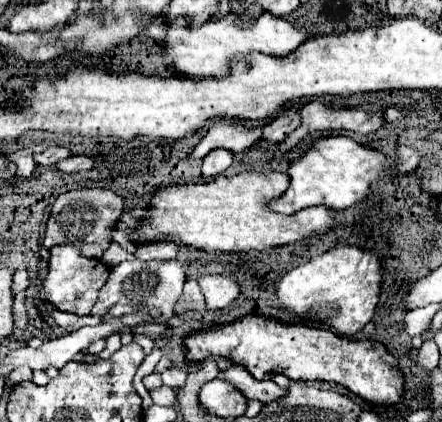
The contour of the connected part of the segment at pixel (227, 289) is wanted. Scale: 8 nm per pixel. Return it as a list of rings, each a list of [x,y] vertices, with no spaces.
[[[205,275],[199,279],[209,309],[225,309],[239,297],[239,285],[221,275]]]

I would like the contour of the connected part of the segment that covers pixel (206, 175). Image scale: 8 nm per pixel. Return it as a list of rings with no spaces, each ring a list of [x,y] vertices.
[[[215,149],[215,151],[211,151],[209,155],[205,155],[205,159],[203,159],[203,179],[205,181],[209,181],[209,179],[213,179],[213,177],[217,177],[219,173],[223,173],[229,165],[233,163],[233,153],[227,149]]]

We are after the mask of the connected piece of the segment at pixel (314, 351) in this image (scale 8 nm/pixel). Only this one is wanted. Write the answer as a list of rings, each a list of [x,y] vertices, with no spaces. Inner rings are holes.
[[[247,315],[227,325],[189,333],[183,345],[187,363],[199,363],[213,355],[243,365],[255,379],[271,379],[283,373],[293,381],[333,381],[369,403],[397,403],[403,397],[403,375],[397,359],[381,343],[351,341],[329,329],[287,325],[271,317]]]

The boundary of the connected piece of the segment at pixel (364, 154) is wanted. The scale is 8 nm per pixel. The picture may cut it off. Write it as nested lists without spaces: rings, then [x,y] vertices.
[[[345,135],[319,137],[299,159],[289,165],[289,187],[281,199],[269,201],[269,209],[287,215],[315,205],[325,205],[329,209],[347,209],[365,199],[371,187],[377,185],[379,179],[383,179],[391,169],[393,163],[385,155],[363,147]]]

